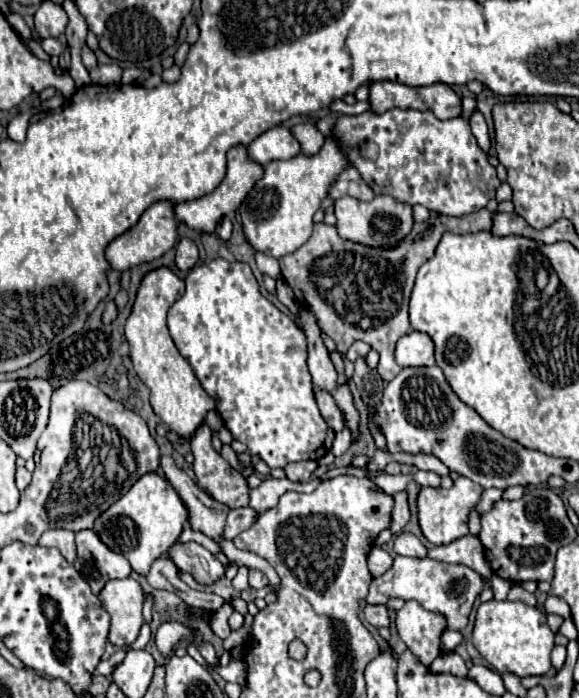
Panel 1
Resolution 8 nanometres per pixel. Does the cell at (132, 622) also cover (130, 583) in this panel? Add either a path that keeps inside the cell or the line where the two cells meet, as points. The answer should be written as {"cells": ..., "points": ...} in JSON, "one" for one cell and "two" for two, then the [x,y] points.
{"cells":"one","points":[[129,620]]}

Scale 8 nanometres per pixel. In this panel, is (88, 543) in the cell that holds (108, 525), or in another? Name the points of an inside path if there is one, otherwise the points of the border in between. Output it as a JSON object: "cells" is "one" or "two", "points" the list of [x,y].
{"cells":"two","points":[[92,529],[97,534],[97,537],[113,553],[122,554],[128,560],[133,571]]}

